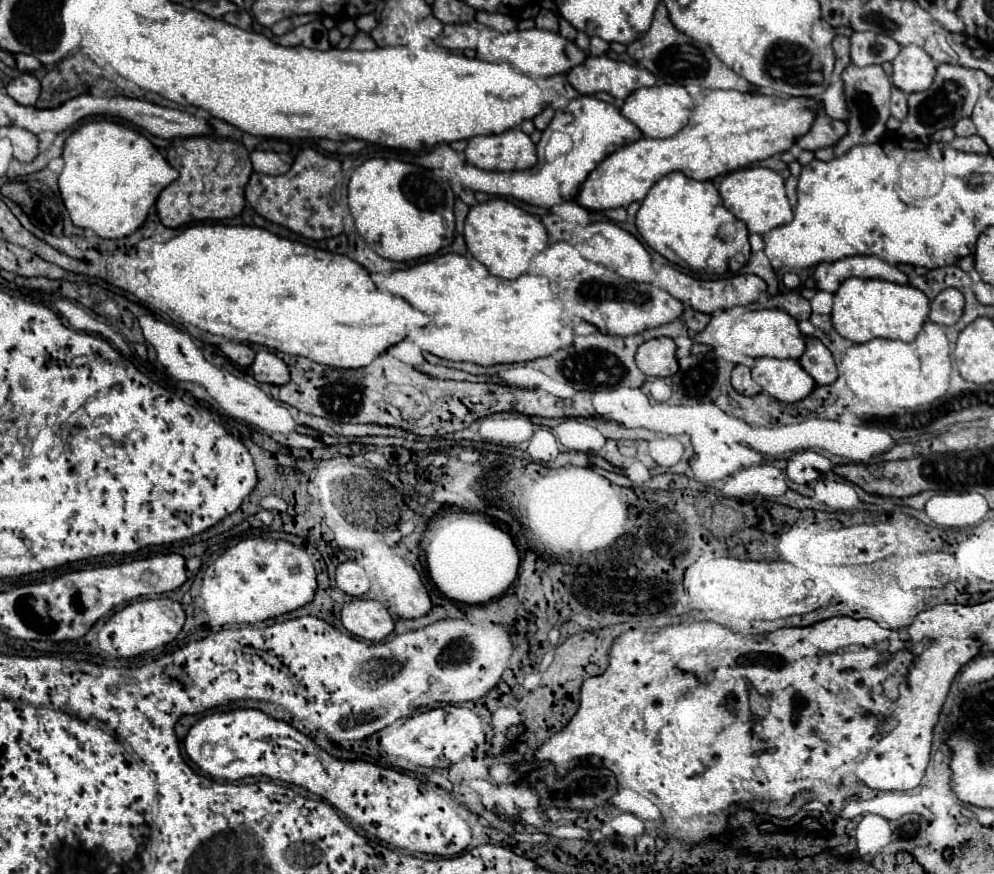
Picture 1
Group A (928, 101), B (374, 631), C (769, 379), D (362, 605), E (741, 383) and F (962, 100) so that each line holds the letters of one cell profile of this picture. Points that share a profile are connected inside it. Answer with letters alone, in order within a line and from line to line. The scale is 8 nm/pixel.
A F
B D
C
E

